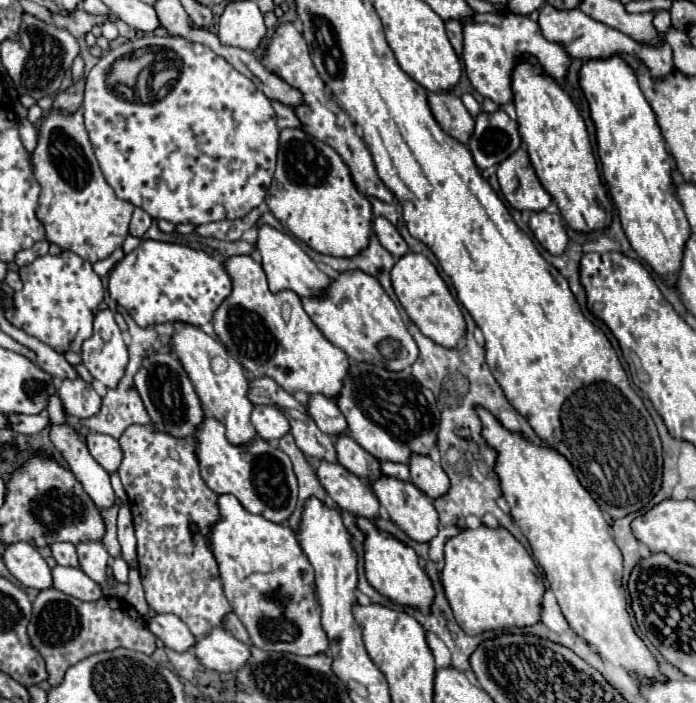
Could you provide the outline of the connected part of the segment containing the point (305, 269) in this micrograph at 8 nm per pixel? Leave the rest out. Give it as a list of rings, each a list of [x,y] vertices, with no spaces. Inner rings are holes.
[[[263,225],[259,229],[259,239],[257,239],[257,251],[263,255],[263,269],[269,279],[269,289],[273,293],[279,293],[281,289],[293,291],[299,297],[321,297],[333,283],[329,275],[325,275],[315,261],[283,231],[277,231],[273,227]]]

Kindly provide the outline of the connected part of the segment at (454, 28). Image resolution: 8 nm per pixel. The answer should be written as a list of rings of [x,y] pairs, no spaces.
[[[447,21],[445,27],[447,27],[447,37],[449,37],[455,53],[461,57],[461,53],[463,53],[463,27],[457,21]]]

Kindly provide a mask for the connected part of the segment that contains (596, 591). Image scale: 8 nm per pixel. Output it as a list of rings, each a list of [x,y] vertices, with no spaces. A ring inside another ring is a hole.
[[[477,409],[477,413],[483,421],[487,443],[499,453],[497,475],[501,479],[503,497],[511,505],[513,521],[529,541],[533,557],[545,567],[545,577],[549,585],[553,583],[553,593],[571,629],[629,677],[649,677],[657,683],[665,683],[667,677],[659,661],[635,633],[631,615],[627,613],[627,601],[621,593],[621,551],[609,533],[599,505],[581,487],[569,461],[551,447],[533,445],[525,437],[507,431],[489,411]]]

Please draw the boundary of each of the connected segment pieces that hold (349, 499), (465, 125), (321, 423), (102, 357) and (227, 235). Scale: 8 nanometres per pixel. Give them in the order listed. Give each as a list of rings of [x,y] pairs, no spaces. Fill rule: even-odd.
[[[321,461],[317,467],[317,477],[339,509],[349,511],[355,517],[367,517],[371,521],[379,517],[379,499],[365,479],[349,473],[339,463],[325,461]]]
[[[431,93],[429,105],[437,123],[445,129],[445,133],[467,145],[475,129],[475,119],[469,115],[463,101],[451,93],[437,93],[437,95]]]
[[[311,395],[309,397],[309,415],[317,423],[317,427],[327,435],[339,437],[347,431],[347,421],[345,421],[343,413],[339,411],[337,403],[329,397]]]
[[[109,309],[97,313],[93,329],[93,337],[83,343],[83,365],[89,369],[93,379],[101,381],[109,389],[115,389],[127,367],[127,347],[123,343],[123,335]]]
[[[253,209],[249,215],[241,217],[241,219],[225,219],[225,221],[215,221],[215,223],[207,223],[207,225],[199,225],[197,233],[203,237],[215,237],[215,239],[223,239],[223,241],[237,241],[241,239],[243,231],[251,229],[257,219],[263,215],[261,209]]]

